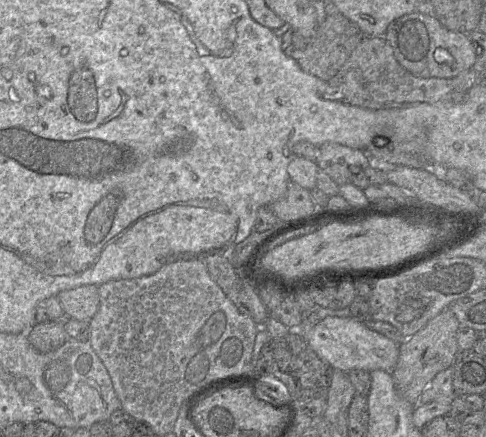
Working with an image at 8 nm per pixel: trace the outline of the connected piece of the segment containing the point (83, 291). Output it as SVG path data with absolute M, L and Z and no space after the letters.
M88 284L61 291L57 298L64 310L65 318L90 321L99 308L98 285Z

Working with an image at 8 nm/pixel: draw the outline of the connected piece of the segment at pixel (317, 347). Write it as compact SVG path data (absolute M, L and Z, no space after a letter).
M329 316L317 323L309 332L302 333L313 351L334 370L349 372L353 369L392 372L399 358L400 346L353 317Z

